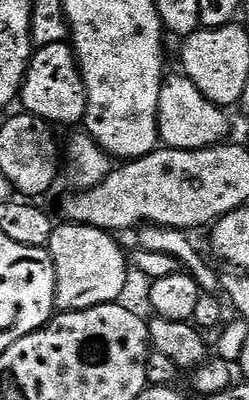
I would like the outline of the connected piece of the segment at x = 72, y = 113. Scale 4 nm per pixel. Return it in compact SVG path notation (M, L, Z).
M69 41L48 44L48 48L37 48L31 53L22 81L20 106L25 113L35 114L36 117L59 127L74 126L77 122L79 125L85 119L86 85L78 67L78 60L74 57L74 48Z

